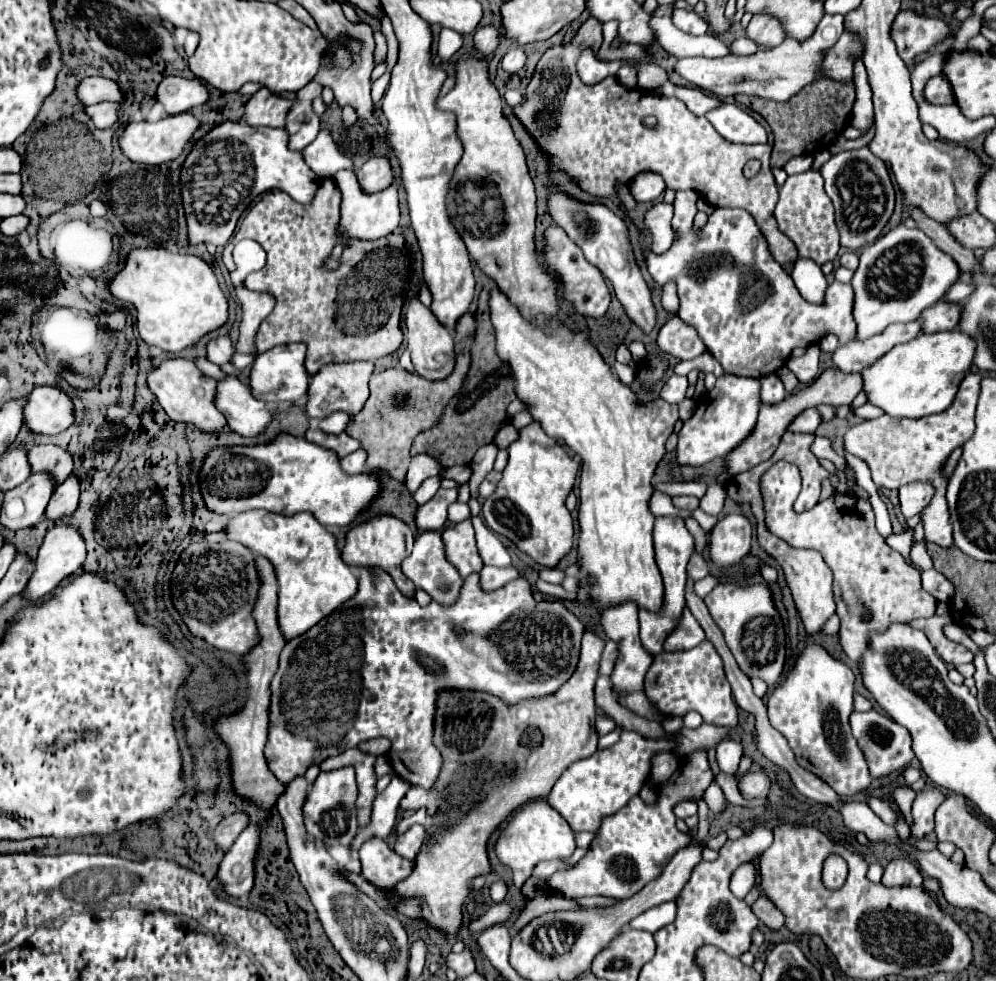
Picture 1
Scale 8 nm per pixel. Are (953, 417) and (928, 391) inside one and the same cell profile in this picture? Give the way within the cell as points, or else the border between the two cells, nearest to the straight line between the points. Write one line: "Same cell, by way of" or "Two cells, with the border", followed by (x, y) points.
Two cells, with the border (884, 414), (891, 417), (918, 419), (925, 415), (940, 413), (942, 410), (948, 409), (948, 406), (951, 406), (959, 390), (959, 385), (970, 371)

